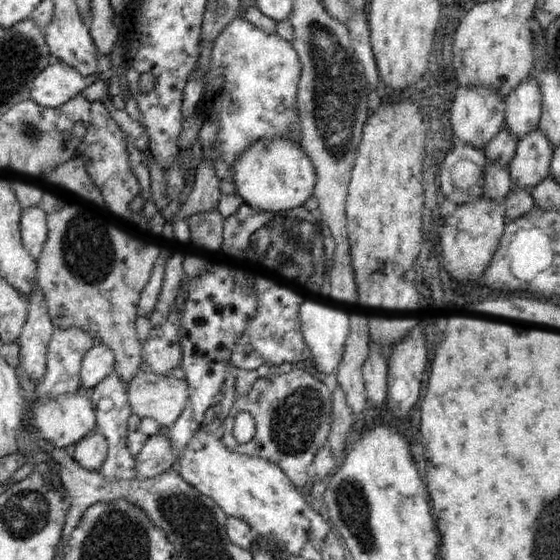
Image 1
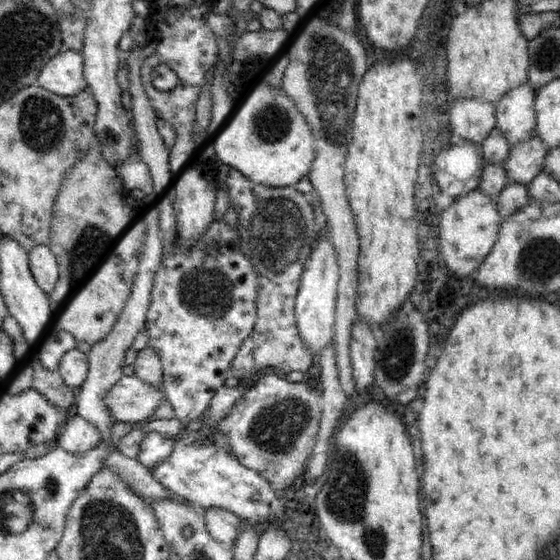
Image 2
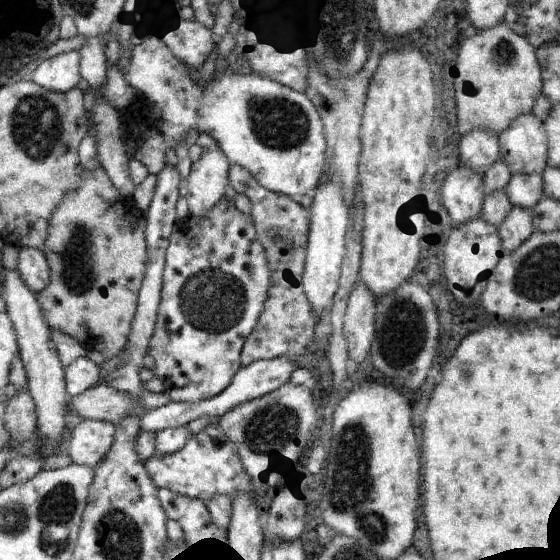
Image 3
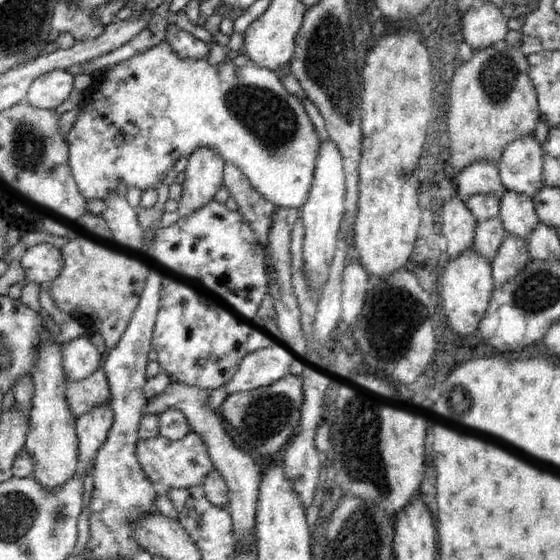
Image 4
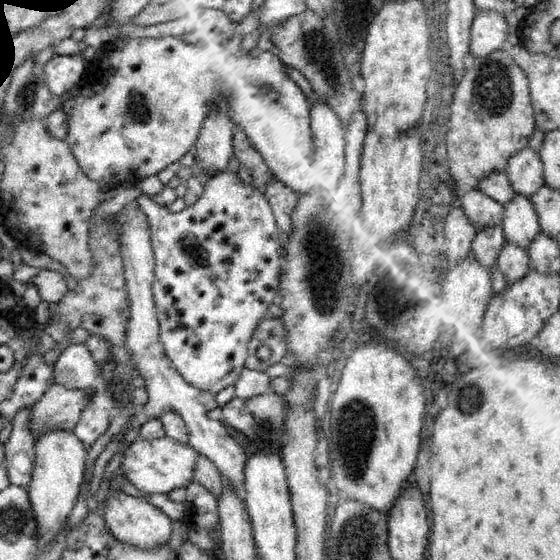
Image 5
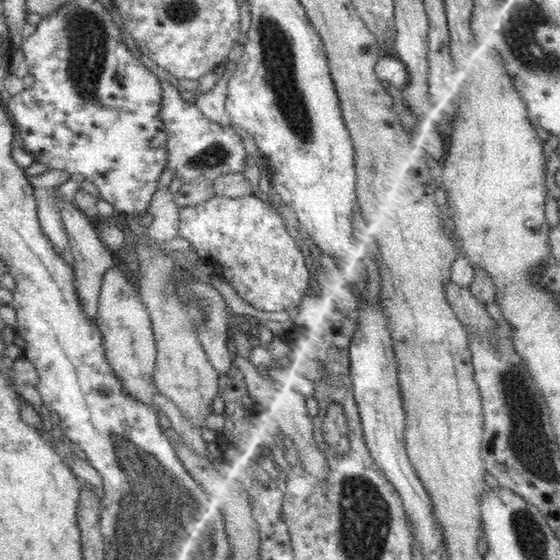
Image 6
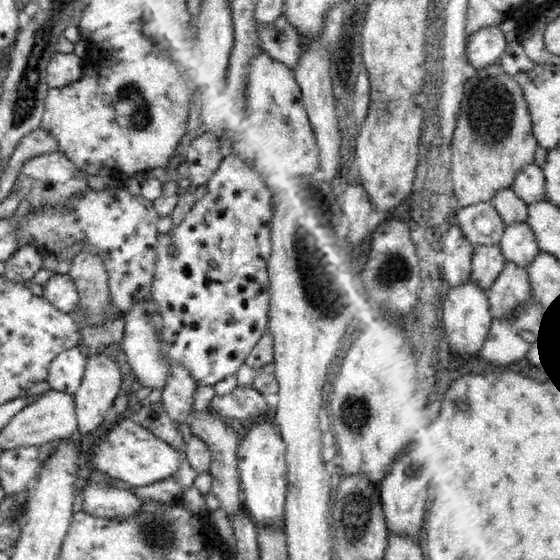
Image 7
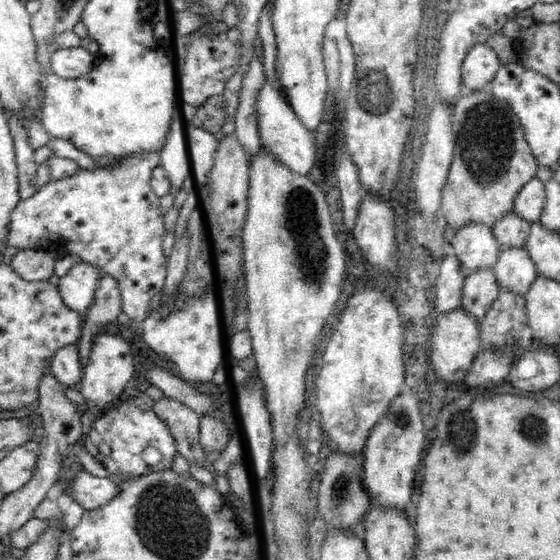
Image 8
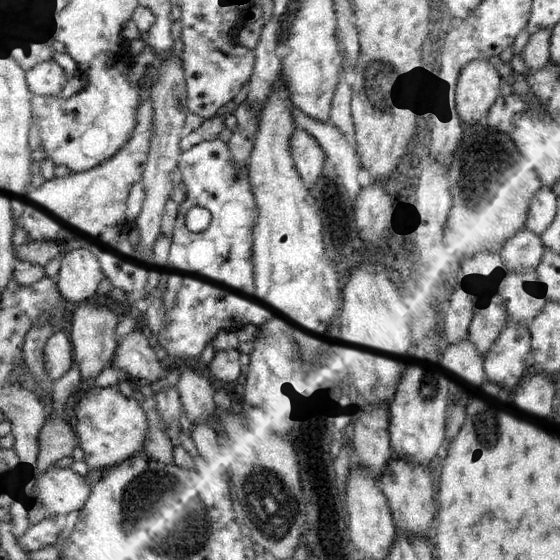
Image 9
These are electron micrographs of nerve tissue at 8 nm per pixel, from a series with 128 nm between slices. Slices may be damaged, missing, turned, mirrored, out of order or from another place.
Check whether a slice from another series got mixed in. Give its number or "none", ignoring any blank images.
6

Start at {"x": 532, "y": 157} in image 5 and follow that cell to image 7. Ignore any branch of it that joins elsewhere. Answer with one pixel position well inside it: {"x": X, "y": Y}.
{"x": 529, "y": 185}

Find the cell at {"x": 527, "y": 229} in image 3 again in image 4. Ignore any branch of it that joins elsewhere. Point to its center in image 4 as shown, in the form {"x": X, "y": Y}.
{"x": 513, "y": 257}

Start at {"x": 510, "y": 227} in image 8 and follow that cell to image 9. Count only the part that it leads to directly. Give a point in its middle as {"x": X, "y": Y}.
{"x": 523, "y": 253}

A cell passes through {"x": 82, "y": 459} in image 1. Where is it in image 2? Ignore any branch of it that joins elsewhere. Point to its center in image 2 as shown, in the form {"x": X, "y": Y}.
{"x": 78, "y": 434}

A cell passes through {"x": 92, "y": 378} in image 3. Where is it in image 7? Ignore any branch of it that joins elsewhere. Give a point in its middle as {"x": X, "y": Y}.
{"x": 65, "y": 374}

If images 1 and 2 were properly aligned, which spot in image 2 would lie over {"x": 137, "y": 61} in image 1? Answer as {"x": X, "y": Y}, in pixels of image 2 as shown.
{"x": 147, "y": 58}

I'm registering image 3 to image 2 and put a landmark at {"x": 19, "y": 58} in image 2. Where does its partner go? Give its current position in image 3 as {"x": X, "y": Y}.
{"x": 15, "y": 55}

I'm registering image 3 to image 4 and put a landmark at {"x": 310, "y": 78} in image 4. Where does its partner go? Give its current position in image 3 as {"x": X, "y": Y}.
{"x": 314, "y": 70}

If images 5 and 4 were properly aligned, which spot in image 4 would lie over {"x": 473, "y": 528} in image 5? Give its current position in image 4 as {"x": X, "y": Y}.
{"x": 479, "y": 505}

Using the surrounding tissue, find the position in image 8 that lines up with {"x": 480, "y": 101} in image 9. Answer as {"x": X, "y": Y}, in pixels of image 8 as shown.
{"x": 480, "y": 91}

